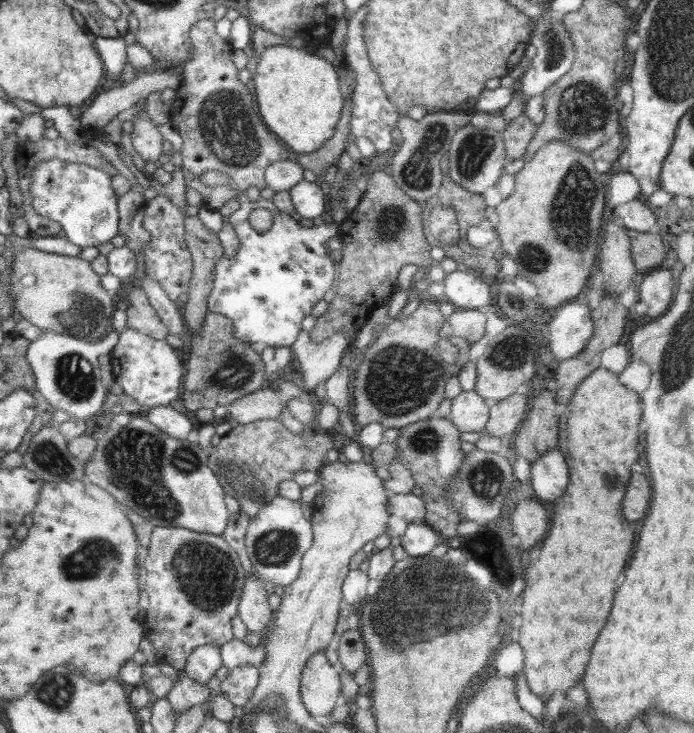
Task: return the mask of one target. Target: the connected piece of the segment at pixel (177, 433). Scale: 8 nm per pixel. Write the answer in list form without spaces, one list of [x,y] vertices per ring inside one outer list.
[[[171,405],[157,406],[144,409],[141,415],[145,416],[154,426],[177,439],[188,439],[194,430],[194,424],[188,417],[179,413]]]

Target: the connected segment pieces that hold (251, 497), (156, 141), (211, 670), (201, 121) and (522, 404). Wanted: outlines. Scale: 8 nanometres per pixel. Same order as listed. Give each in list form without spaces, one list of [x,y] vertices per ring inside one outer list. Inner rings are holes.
[[[281,419],[255,420],[248,424],[236,424],[225,435],[220,443],[213,447],[207,457],[207,463],[220,481],[225,494],[236,498],[239,510],[248,516],[254,516],[262,505],[270,502],[279,494],[279,486],[285,480],[292,480],[296,472],[317,471],[327,462],[326,453],[333,448],[333,438],[325,433],[311,429],[306,435],[294,434],[288,430]]]
[[[142,111],[134,120],[134,132],[132,145],[134,150],[147,163],[153,162],[159,165],[161,159],[164,138],[157,130],[156,125],[150,122],[150,118]]]
[[[202,645],[196,647],[189,655],[184,673],[199,684],[206,685],[223,665],[219,647]]]
[[[204,19],[196,22],[191,28],[191,55],[182,63],[184,69],[182,85],[176,92],[174,102],[188,102],[184,108],[178,110],[171,108],[171,125],[179,132],[183,144],[178,158],[178,164],[185,176],[185,182],[198,190],[203,198],[203,206],[212,210],[221,209],[228,200],[237,198],[240,193],[246,192],[249,186],[256,186],[260,191],[267,186],[265,183],[265,170],[267,166],[280,160],[288,160],[292,150],[268,132],[265,124],[260,122],[258,104],[250,94],[250,90],[239,80],[240,71],[232,61],[233,46],[225,38],[216,34],[215,22]],[[206,171],[220,171],[229,178],[229,184],[223,186],[202,186],[201,176]]]
[[[512,394],[504,400],[490,403],[486,434],[498,438],[509,437],[525,419],[527,410],[526,394]]]

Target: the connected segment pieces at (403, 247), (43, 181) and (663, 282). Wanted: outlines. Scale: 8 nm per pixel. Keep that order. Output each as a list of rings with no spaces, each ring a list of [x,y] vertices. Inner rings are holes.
[[[386,170],[374,172],[366,180],[366,190],[363,192],[358,206],[346,217],[341,227],[338,227],[343,247],[341,248],[342,259],[336,268],[336,295],[329,302],[326,313],[317,318],[315,327],[308,332],[309,337],[317,343],[330,338],[337,332],[345,334],[352,342],[357,330],[367,321],[369,313],[387,300],[398,288],[397,280],[401,268],[406,264],[417,264],[423,270],[427,270],[433,260],[430,256],[432,246],[425,239],[423,230],[422,203],[410,198]]]
[[[43,160],[29,172],[31,176],[30,192],[32,208],[37,214],[55,221],[61,233],[72,244],[86,248],[88,246],[100,246],[104,242],[110,242],[119,232],[119,209],[117,206],[117,194],[111,185],[111,176],[98,168],[89,167],[82,163],[62,162],[56,160]]]
[[[658,267],[648,272],[637,294],[638,299],[648,306],[645,315],[655,319],[664,314],[674,294],[674,280],[670,270]]]

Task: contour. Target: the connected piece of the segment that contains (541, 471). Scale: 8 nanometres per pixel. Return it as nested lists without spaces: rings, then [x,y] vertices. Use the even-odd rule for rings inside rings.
[[[555,446],[531,463],[531,479],[537,500],[552,502],[564,494],[570,478],[562,454],[564,452]]]

